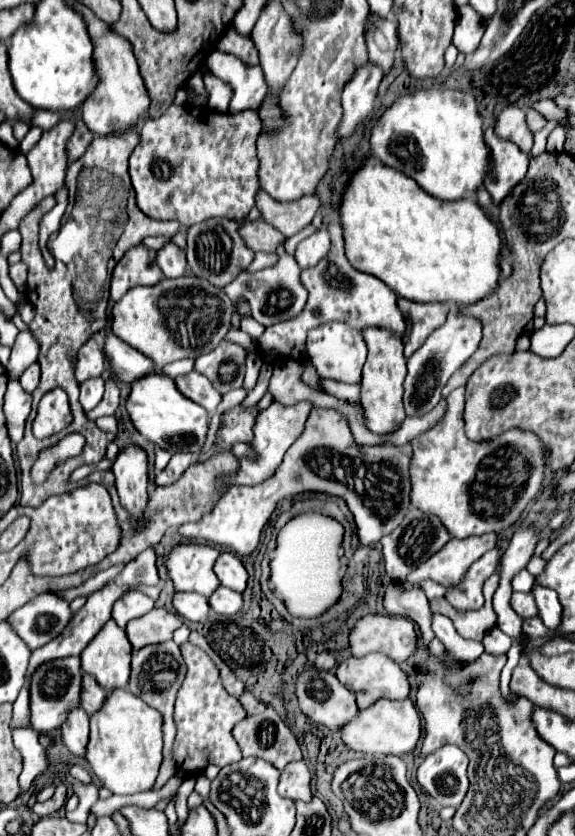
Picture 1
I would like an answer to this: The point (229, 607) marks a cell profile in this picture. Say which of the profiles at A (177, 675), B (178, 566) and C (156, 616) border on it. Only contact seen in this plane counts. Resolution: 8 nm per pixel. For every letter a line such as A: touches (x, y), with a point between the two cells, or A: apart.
A: apart
B: touches (215, 591)
C: apart

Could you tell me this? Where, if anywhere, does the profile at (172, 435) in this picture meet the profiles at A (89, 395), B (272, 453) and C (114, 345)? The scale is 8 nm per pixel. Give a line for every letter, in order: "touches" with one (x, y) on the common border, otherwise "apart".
A: apart
B: apart
C: touches (144, 377)

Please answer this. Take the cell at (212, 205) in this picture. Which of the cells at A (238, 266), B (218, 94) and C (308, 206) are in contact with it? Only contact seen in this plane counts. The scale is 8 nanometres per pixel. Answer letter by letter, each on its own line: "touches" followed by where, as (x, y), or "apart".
A: touches (214, 216)
B: touches (215, 109)
C: touches (255, 197)

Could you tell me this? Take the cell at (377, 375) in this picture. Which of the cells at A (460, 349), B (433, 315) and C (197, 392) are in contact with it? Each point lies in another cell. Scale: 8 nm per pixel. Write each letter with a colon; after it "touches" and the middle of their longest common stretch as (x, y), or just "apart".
A: touches (404, 378)
B: touches (403, 348)
C: apart

